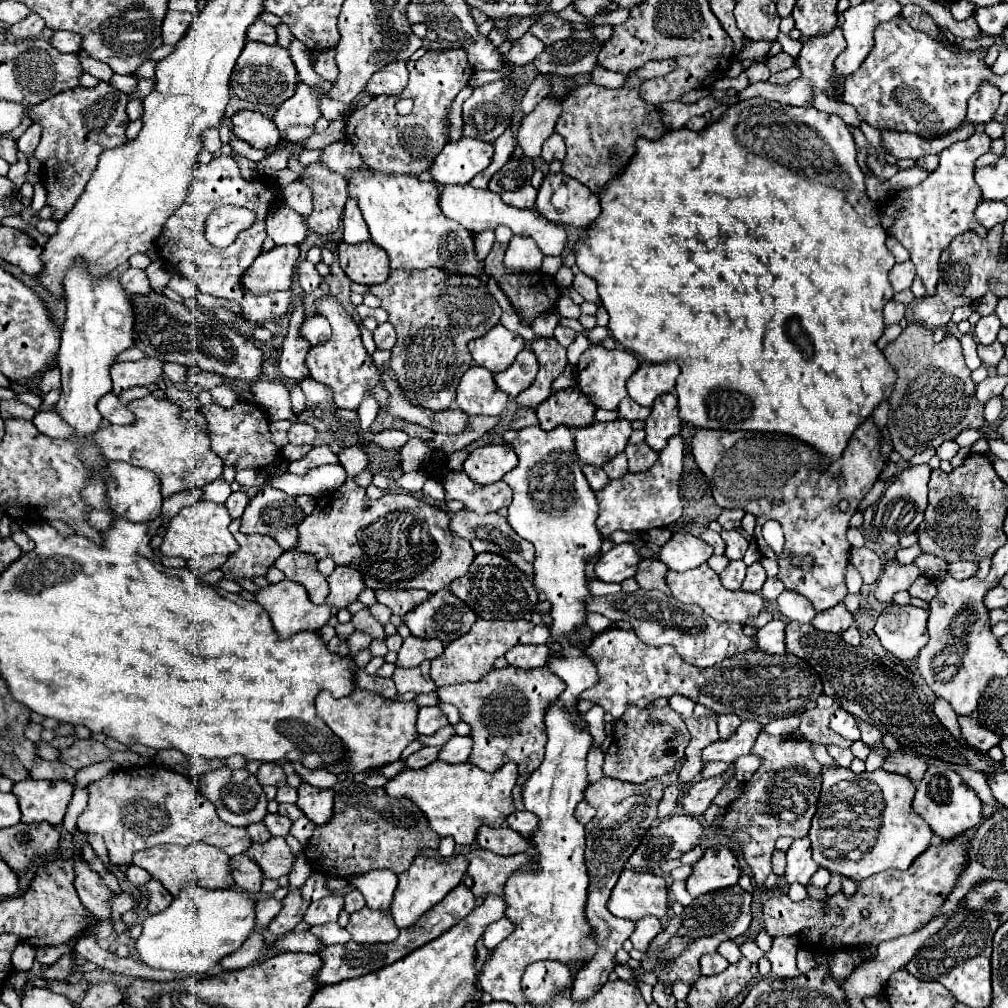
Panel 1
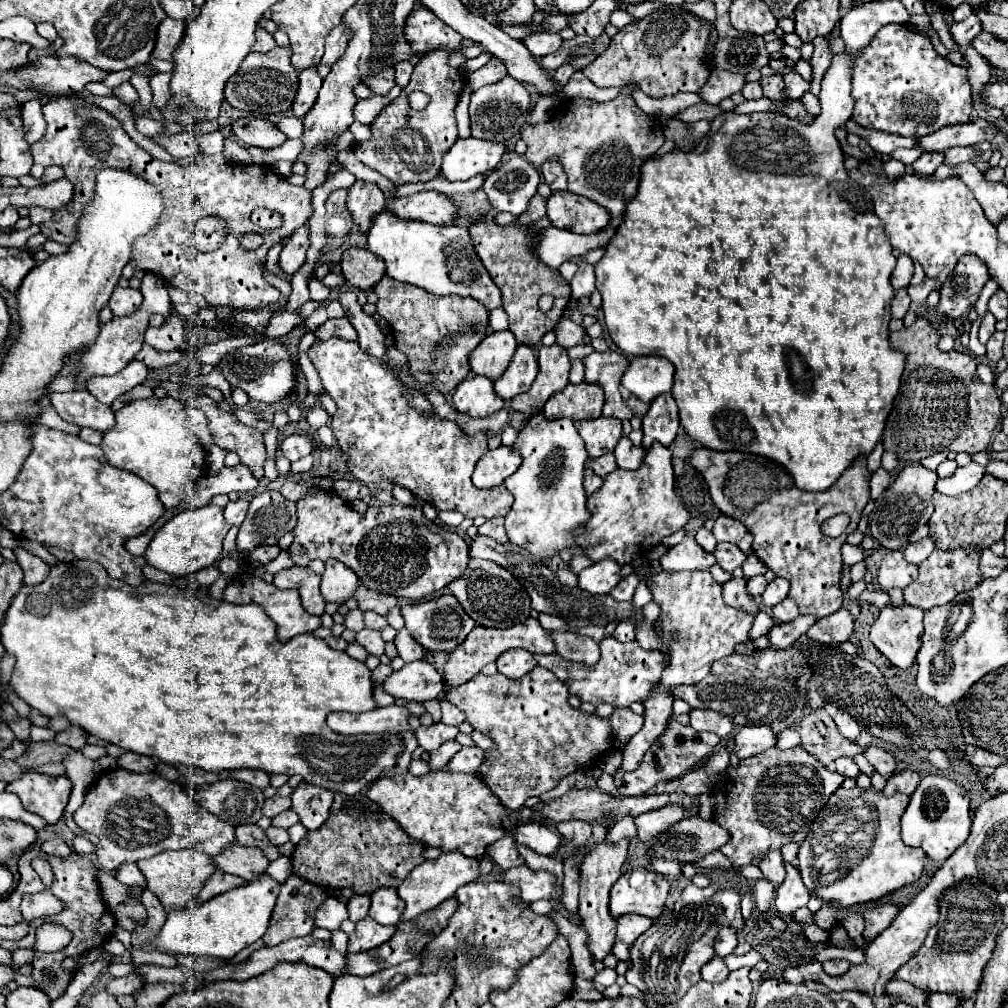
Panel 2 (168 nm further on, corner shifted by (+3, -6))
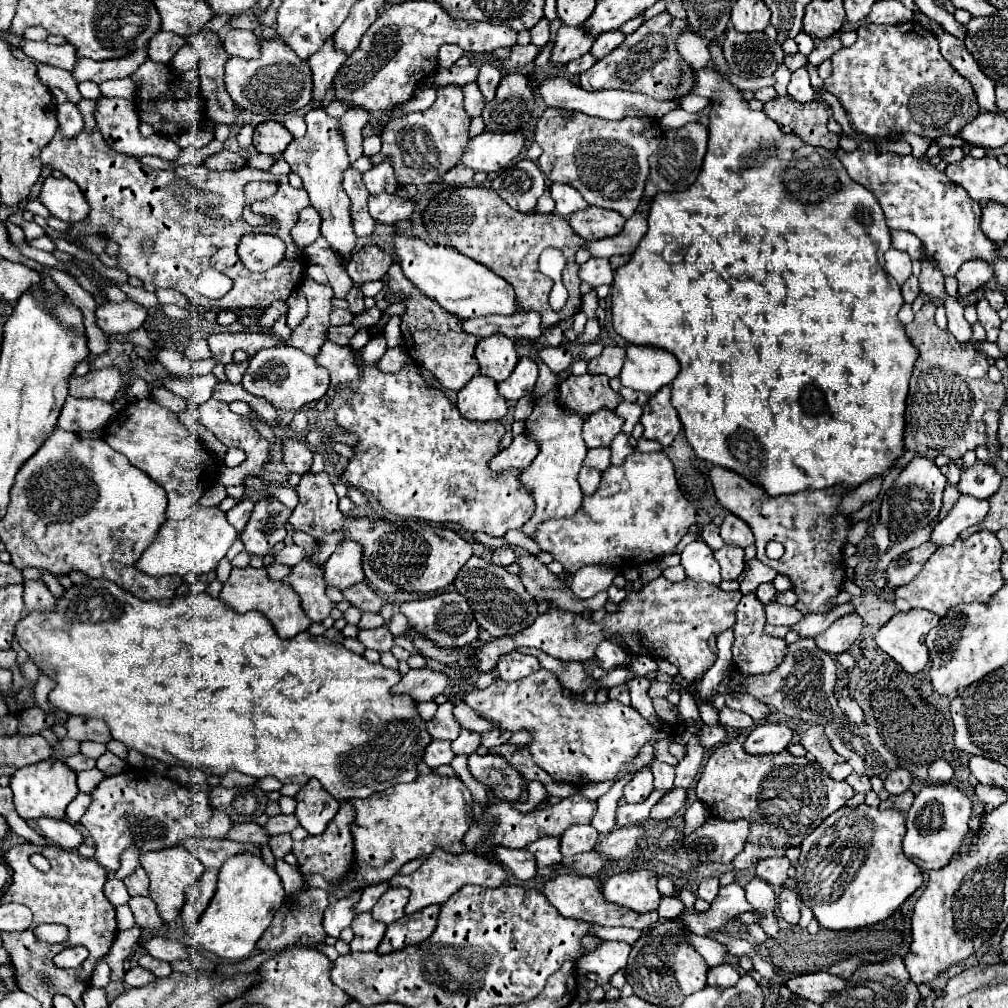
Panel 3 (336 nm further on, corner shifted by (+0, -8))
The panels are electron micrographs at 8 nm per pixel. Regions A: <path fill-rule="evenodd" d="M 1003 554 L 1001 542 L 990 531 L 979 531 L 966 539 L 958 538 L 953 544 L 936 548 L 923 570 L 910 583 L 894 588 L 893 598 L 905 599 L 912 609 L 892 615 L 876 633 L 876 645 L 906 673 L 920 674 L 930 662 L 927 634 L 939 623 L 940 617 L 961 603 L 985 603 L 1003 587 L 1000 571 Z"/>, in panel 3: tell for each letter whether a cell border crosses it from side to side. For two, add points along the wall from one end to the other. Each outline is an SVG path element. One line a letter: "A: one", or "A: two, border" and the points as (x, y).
A: two, border (912, 608), (925, 608), (934, 612), (939, 618)

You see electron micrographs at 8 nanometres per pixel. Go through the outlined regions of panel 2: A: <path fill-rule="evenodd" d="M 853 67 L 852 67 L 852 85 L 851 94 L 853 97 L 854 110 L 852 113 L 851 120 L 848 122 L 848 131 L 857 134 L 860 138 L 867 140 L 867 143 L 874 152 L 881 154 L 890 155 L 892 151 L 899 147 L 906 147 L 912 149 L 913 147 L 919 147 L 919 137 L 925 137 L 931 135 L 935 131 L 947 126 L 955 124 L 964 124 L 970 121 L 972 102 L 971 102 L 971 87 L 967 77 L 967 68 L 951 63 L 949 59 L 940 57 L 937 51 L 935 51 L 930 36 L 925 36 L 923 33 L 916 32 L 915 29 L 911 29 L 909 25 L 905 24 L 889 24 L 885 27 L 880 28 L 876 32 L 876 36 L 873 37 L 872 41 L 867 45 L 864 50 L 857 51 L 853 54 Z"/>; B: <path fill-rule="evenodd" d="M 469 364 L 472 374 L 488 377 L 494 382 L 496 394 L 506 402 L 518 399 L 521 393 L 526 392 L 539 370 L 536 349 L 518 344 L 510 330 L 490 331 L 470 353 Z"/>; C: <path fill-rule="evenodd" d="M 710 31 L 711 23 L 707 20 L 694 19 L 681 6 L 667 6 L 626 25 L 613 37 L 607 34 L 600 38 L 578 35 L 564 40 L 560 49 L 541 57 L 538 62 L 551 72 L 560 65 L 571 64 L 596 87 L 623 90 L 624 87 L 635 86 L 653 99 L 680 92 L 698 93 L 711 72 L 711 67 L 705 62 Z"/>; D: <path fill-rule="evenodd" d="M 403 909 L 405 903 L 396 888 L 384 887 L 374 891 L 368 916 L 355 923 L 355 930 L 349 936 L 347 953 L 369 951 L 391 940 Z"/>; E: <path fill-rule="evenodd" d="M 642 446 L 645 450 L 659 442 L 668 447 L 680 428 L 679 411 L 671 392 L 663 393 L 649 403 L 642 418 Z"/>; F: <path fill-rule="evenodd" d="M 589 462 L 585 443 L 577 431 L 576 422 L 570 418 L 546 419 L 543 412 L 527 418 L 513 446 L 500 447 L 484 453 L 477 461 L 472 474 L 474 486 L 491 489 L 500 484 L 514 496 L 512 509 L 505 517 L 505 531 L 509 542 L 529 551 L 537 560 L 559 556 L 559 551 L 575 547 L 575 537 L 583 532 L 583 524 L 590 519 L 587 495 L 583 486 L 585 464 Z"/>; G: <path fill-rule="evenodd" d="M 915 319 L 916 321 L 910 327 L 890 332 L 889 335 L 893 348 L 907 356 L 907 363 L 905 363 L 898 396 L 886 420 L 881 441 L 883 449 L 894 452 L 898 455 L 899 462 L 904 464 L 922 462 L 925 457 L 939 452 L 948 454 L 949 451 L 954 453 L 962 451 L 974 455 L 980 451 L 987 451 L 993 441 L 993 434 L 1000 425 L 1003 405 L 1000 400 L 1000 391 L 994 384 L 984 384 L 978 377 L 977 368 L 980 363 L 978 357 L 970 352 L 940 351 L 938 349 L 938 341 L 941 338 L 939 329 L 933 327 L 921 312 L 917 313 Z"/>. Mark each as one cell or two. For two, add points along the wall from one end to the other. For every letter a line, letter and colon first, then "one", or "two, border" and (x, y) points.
A: two, border (851, 120), (859, 126), (866, 128), (918, 138)
B: two, border (519, 344), (515, 348), (505, 371), (493, 381)
C: two, border (611, 37), (604, 50), (580, 69)
D: two, border (368, 916), (381, 924), (395, 926)
E: one
F: two, border (513, 446), (522, 459), (517, 469), (503, 483)
G: one

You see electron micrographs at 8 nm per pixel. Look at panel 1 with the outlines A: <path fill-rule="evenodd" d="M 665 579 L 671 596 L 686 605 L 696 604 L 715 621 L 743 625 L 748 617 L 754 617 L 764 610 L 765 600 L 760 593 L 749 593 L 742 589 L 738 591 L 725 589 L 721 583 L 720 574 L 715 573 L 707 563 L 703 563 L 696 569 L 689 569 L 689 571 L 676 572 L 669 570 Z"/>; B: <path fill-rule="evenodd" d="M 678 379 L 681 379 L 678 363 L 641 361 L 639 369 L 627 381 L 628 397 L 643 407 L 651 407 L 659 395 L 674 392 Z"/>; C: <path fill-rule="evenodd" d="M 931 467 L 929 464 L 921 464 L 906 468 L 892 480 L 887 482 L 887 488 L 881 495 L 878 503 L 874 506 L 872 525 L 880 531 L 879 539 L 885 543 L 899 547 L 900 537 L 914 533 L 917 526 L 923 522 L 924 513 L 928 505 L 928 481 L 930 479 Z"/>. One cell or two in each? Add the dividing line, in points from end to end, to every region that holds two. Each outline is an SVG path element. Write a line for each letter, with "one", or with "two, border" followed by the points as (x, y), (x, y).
A: one
B: one
C: one

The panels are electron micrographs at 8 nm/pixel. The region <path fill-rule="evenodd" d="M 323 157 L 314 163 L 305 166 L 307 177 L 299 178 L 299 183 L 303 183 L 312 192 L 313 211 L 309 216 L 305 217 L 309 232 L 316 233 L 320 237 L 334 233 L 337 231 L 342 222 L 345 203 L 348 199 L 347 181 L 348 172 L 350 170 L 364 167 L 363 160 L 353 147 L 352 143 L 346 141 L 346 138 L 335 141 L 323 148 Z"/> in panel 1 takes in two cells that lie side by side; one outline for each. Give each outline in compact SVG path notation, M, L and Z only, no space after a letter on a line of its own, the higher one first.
M346 138L327 145L322 151L323 157L320 161L331 171L341 173L343 176L347 177L350 170L360 167L366 168L357 149L353 147L352 143L346 141Z
M323 162L305 166L307 177L299 178L312 192L313 211L305 217L309 232L320 237L337 231L348 199L346 176L331 171Z

